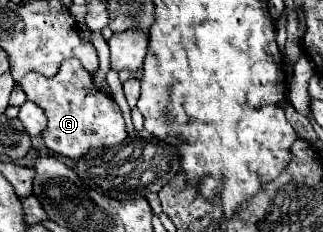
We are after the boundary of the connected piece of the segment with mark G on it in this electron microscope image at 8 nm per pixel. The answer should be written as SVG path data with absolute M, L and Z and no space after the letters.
M68 59L62 63L58 75L46 79L40 73L28 73L20 87L32 103L36 103L48 117L48 127L42 131L46 147L70 159L80 159L92 147L112 147L120 145L128 133L124 127L124 117L120 107L104 97L102 93L92 93L92 75L80 65L80 61Z

